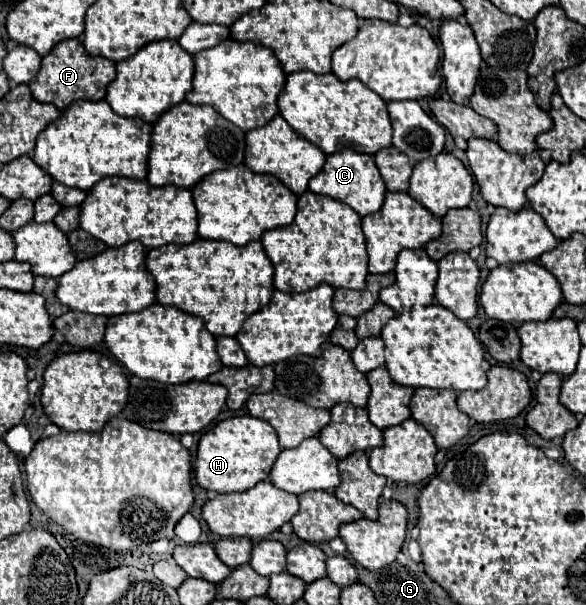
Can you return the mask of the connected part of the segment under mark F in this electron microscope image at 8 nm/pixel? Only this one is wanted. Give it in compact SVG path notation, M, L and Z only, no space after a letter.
M65 39L63 43L57 43L49 55L43 57L41 69L31 79L29 87L31 93L37 101L41 103L53 103L63 111L69 103L77 99L89 99L89 101L99 101L105 97L107 83L115 79L115 63L105 59L105 57L91 57L87 55L81 39Z

